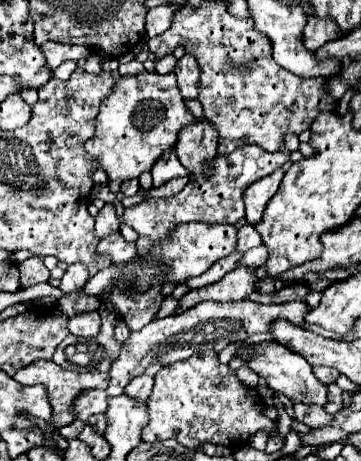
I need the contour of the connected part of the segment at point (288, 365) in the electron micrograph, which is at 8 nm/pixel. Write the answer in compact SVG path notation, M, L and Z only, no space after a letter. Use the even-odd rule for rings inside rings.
M267 340L267 342L261 342L259 344L259 350L257 350L257 356L249 358L247 360L249 368L253 372L257 372L261 378L265 378L265 382L279 394L287 396L289 400L295 400L295 402L303 402L307 406L325 406L329 402L329 388L327 384L319 382L313 372L311 372L311 364L303 358L303 356L297 356L295 352L291 352L289 348L285 346L279 346L275 340Z

